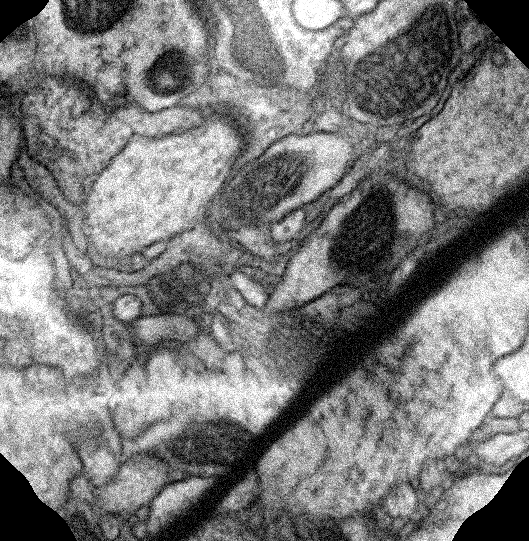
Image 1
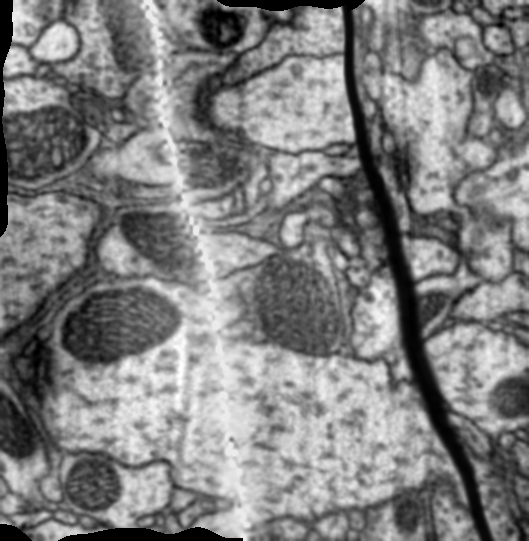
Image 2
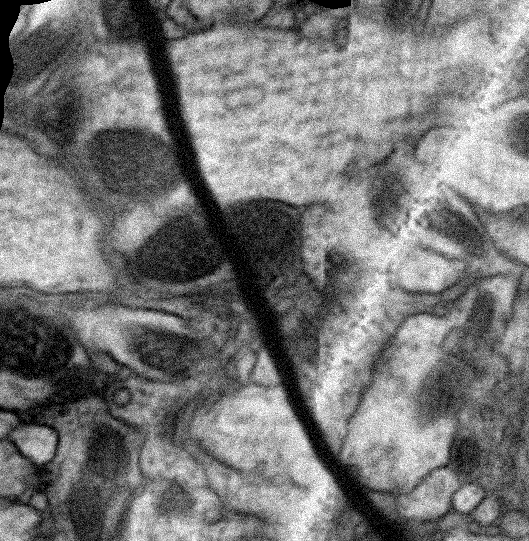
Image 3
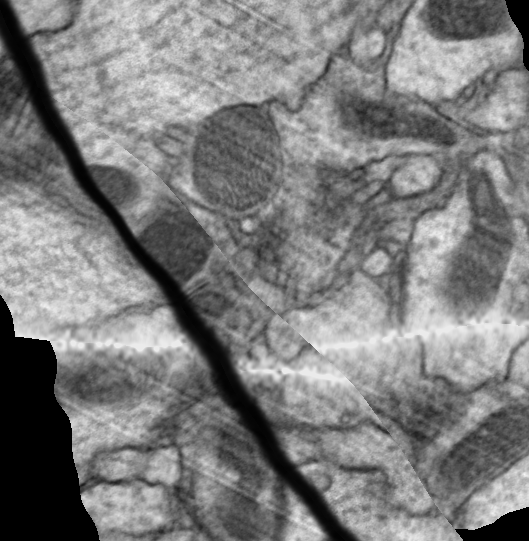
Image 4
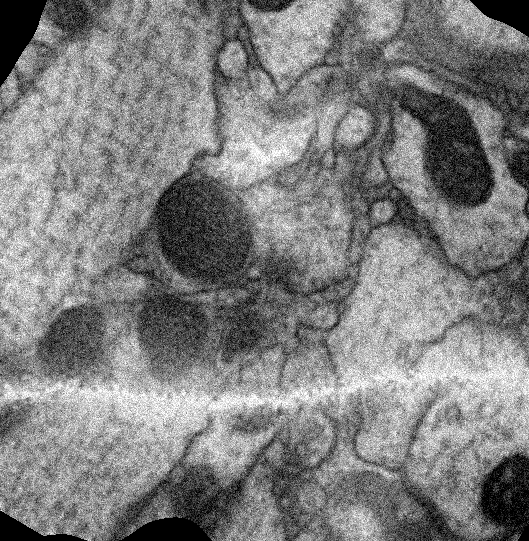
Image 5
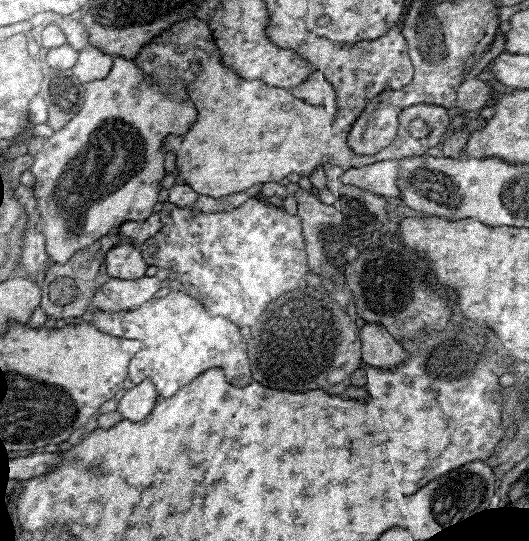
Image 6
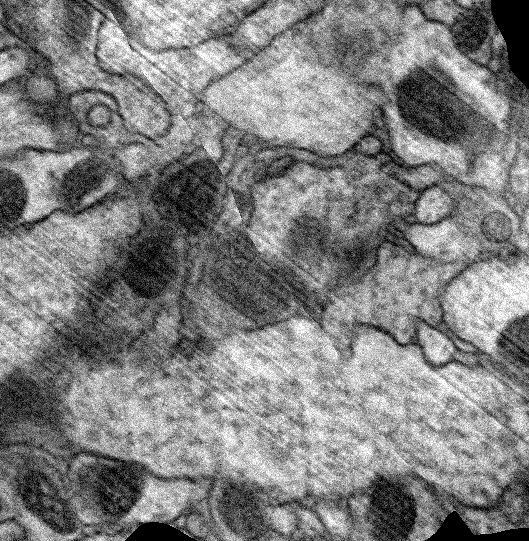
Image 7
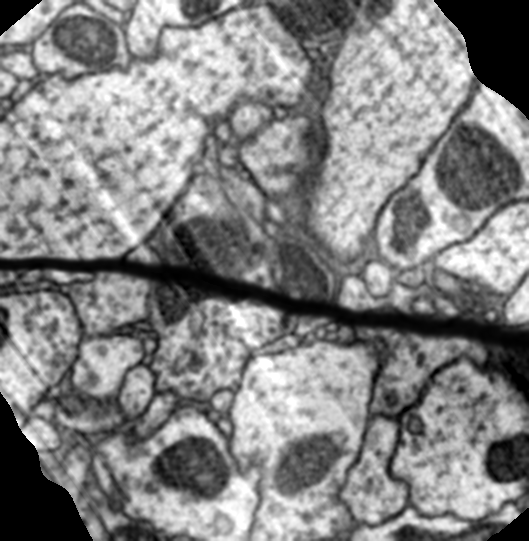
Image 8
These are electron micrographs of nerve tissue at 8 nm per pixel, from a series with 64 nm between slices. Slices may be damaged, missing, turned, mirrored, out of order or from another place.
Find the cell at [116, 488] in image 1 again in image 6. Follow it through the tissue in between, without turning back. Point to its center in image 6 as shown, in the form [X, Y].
[14, 301]

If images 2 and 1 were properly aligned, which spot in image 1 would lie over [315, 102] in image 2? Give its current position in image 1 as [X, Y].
[142, 199]

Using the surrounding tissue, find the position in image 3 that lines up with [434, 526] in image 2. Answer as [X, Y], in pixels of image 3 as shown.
[430, 6]

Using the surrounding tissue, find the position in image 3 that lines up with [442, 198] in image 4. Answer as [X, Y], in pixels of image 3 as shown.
[442, 307]

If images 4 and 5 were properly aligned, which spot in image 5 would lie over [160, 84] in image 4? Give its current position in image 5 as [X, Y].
[99, 217]

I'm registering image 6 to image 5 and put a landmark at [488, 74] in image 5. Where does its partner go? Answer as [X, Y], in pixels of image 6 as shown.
[12, 180]

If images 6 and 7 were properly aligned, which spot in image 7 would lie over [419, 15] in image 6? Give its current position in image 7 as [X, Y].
[82, 3]

